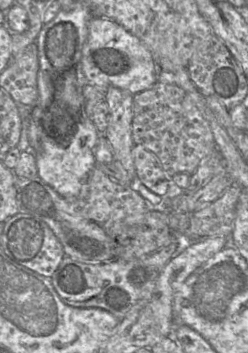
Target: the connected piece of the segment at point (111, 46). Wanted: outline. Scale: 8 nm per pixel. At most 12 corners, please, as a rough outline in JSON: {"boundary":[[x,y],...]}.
{"boundary":[[89,21],[81,66],[87,83],[132,95],[160,70],[117,22]]}

